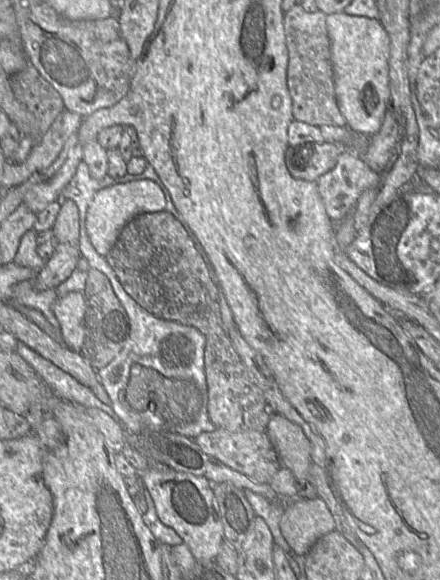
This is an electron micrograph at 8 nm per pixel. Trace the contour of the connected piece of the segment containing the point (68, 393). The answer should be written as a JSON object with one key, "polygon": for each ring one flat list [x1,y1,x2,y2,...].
{"polygon":[[18,341,16,352,35,370,57,397,86,408,101,409,119,422,111,406,104,404,90,388,78,382,73,376,58,368,23,342]]}

